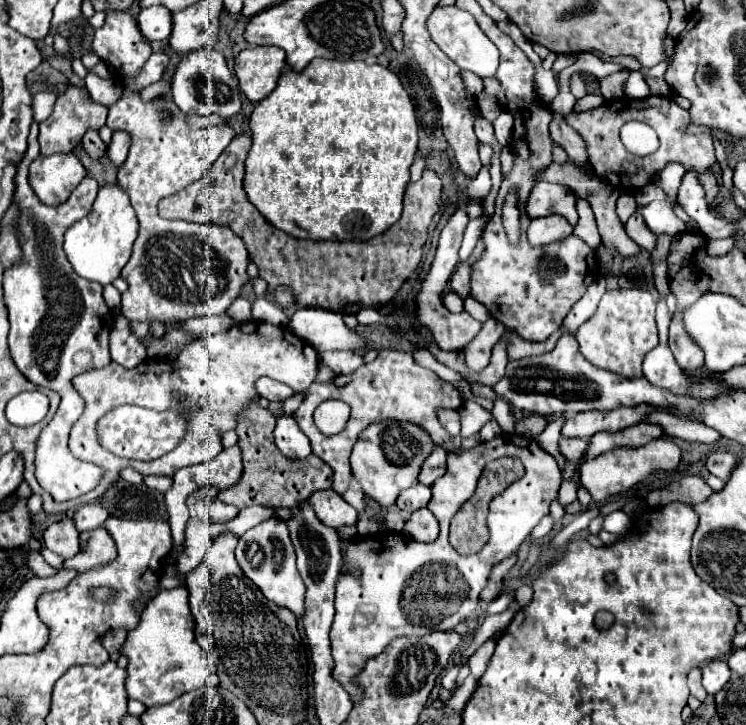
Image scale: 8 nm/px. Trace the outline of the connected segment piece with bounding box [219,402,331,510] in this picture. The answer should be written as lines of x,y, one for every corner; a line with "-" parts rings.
251,402
251,406
241,410
235,420
237,420
235,432
239,436
237,444
243,452
245,470
235,486
219,492
219,500
223,500
225,504
233,504
239,510
255,504
271,506
271,508
295,508
301,498
307,498
311,494
311,490
331,488
331,468
325,462
321,462
317,456
311,454
303,460
283,458
273,438
273,430
277,422
275,414
261,408
257,402

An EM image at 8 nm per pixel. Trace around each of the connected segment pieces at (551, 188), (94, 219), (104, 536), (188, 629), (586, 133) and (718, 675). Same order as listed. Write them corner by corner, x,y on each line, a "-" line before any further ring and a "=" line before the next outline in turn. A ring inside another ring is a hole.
537,182
525,202
525,212
529,218
549,216
549,214
561,214
571,222
571,226
577,226
577,210
575,210
575,196
569,188
549,182
=
103,184
99,188
91,214
87,214
83,220
75,222
67,230
63,248
69,262
73,264
73,270
79,276
87,280
95,280
105,286
113,282
121,274
121,268
127,264
137,232
139,232
139,224
135,218
135,210
127,198
127,192
119,190
117,184
=
95,528
81,532
81,550
73,558
63,562
63,568
73,568
77,572
87,572
95,566
107,564
115,558
115,544
105,528
=
177,586
177,588
171,588
171,590
161,590
145,606
145,610
141,612
137,628
127,632
127,638
125,638
125,642
119,650
121,656
129,658
125,690
127,690
127,696
131,700
139,700
147,708
151,708
151,706
157,706
157,704
173,702
175,698
179,698
181,694
191,692
191,690
199,690
199,688
205,688
205,686
219,686
215,664
211,664
203,656
203,650
201,650
201,646
197,644
197,640
193,636
193,630
195,630
195,620
193,620
191,610
189,610
189,592
187,592
185,586
=
649,96
649,98
643,98
643,100
629,100
629,98
607,100
599,108
593,108
593,110
587,110
587,112
581,112
581,114
571,112
571,114
565,116
565,120
585,140
587,154
589,154
589,164
595,170
595,174
599,178
609,180
621,192
633,192
633,190
649,184
653,180
653,176
667,162
681,162
687,170
695,168
699,172
699,178
701,178
701,182
705,186
707,202
715,200
715,196
717,196
717,180
709,172
713,168
713,164
715,164
713,138
709,134
687,134
685,128
691,124
689,112
685,108
681,108
677,102
673,102
673,98
-
623,120
639,120
639,122
649,124
659,136
659,142
661,142
659,150
649,154
649,156
643,156
643,158
641,156
633,156
631,152
625,152
625,146
619,140
619,128
623,126
=
711,660
701,666
703,688
707,694
717,694
729,680
729,666
725,660

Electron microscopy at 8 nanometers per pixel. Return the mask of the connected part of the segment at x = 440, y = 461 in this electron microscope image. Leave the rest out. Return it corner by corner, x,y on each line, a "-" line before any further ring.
435,448
427,460
423,462
421,466
421,472
419,472
419,482
423,486
431,486
437,478
441,478
443,474
447,472
447,452
443,448

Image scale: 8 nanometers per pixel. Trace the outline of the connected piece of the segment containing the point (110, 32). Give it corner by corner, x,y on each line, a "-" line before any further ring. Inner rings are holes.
109,10
103,28
95,30
93,52
111,64
119,80
133,76
151,56
151,48
129,12

